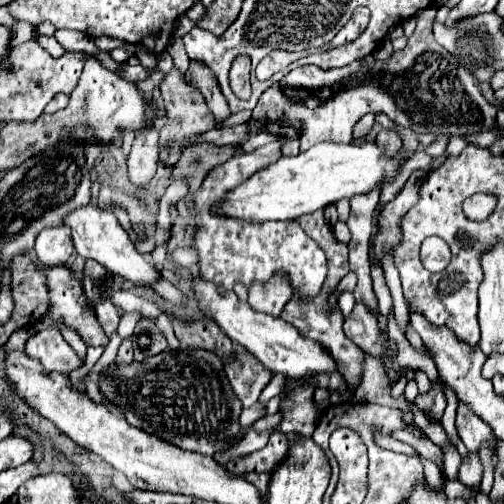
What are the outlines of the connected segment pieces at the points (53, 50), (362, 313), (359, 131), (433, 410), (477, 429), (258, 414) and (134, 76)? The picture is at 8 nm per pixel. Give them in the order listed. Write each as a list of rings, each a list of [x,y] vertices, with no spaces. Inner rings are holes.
[[[39,36],[36,41],[54,58],[59,58],[65,53],[65,49],[59,44],[54,36]]]
[[[357,302],[351,316],[345,318],[343,332],[353,340],[365,354],[373,358],[397,358],[397,344],[379,328],[377,312],[369,310],[363,302]]]
[[[367,114],[367,116],[363,116],[357,124],[355,124],[355,130],[353,130],[353,136],[357,138],[357,140],[361,140],[363,136],[367,136],[369,132],[371,132],[371,128],[373,128],[373,124],[375,124],[375,116],[371,116],[371,114]]]
[[[433,384],[431,392],[427,392],[427,394],[419,394],[417,400],[415,400],[415,404],[417,404],[419,410],[423,410],[423,412],[425,412],[431,420],[435,420],[435,422],[441,420],[443,410],[445,410],[445,406],[447,406],[447,402],[445,402],[445,394],[443,394],[441,386],[437,386],[437,384]]]
[[[461,400],[457,406],[455,426],[463,444],[471,452],[479,452],[481,442],[487,438],[493,438],[491,428],[487,428],[487,424],[483,424],[483,420],[479,420],[479,416],[475,416],[475,412],[471,412],[471,408],[467,408],[467,404],[463,404]]]
[[[257,402],[257,404],[251,406],[251,408],[245,408],[243,414],[241,414],[241,426],[243,426],[243,428],[249,428],[253,422],[257,422],[259,418],[263,418],[265,414],[267,414],[267,406],[261,404],[261,402]]]
[[[123,64],[123,78],[125,80],[129,80],[129,82],[133,82],[133,80],[145,80],[149,74],[147,74],[147,70],[141,66],[141,64],[137,64],[137,66],[129,66],[129,64]]]

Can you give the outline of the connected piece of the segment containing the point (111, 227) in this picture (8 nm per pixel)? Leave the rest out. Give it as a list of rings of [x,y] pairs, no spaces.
[[[83,206],[83,208],[75,208],[75,212],[69,212],[67,216],[63,216],[63,224],[71,228],[71,238],[73,238],[73,246],[75,250],[83,256],[83,258],[93,258],[97,260],[101,266],[105,266],[109,272],[119,274],[123,278],[129,278],[137,284],[147,284],[147,282],[157,282],[161,276],[155,272],[155,268],[149,264],[149,260],[145,256],[141,256],[127,232],[119,226],[117,218],[109,212],[103,210],[99,206]]]

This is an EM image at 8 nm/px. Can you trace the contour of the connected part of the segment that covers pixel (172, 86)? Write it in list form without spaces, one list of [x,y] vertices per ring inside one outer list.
[[[163,52],[158,58],[158,69],[163,72],[163,82],[161,82],[161,96],[167,108],[167,124],[161,128],[161,142],[167,138],[185,138],[191,134],[201,134],[213,128],[221,128],[221,122],[213,118],[209,112],[203,94],[183,76],[179,74],[173,64],[173,60],[167,52]]]

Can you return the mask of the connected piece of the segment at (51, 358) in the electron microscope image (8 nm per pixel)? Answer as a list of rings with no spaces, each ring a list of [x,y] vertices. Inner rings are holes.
[[[47,328],[29,338],[27,356],[41,360],[47,372],[71,372],[83,366],[83,358],[75,354],[75,350],[63,340],[61,332],[55,328]]]

